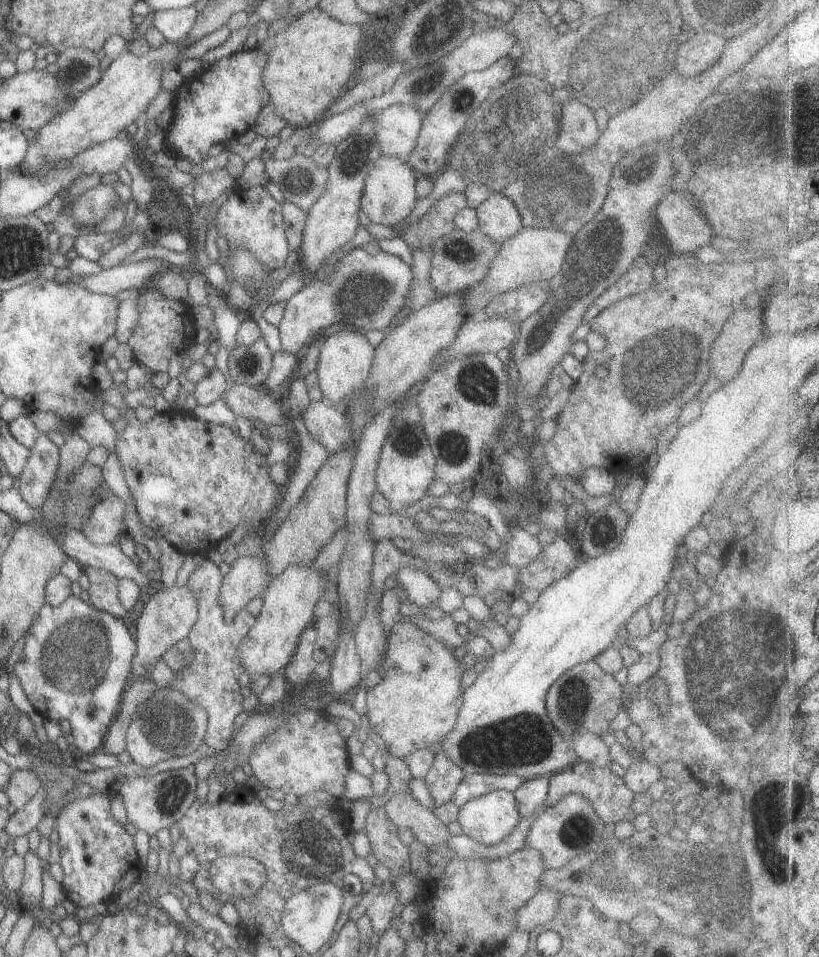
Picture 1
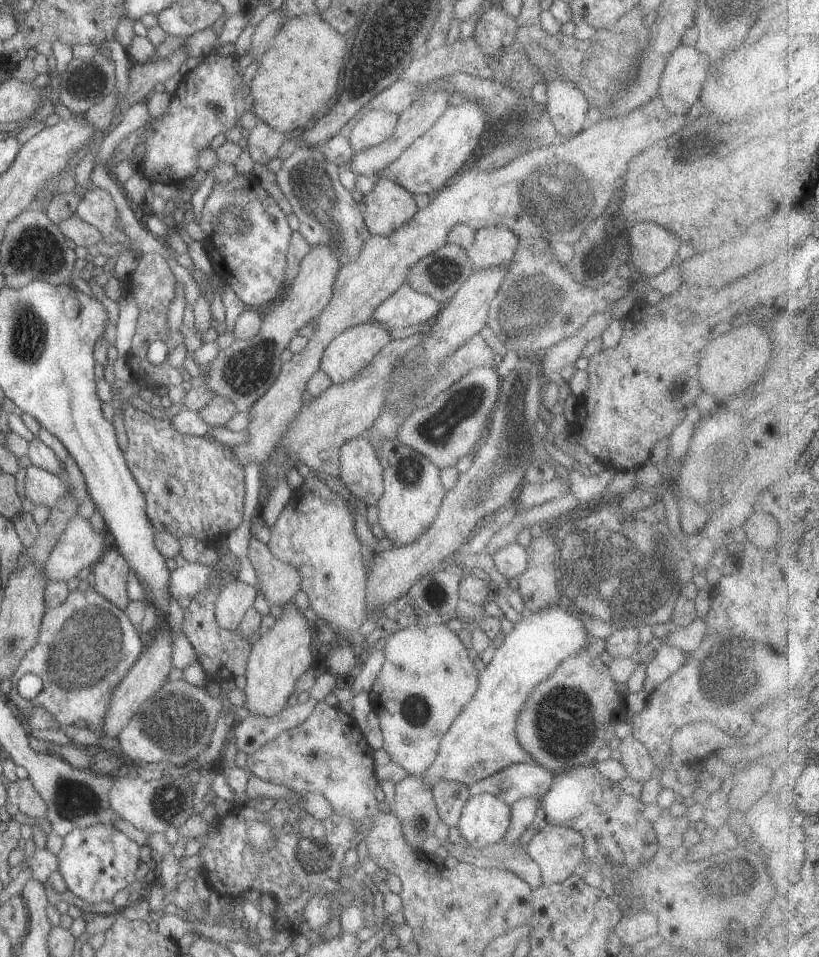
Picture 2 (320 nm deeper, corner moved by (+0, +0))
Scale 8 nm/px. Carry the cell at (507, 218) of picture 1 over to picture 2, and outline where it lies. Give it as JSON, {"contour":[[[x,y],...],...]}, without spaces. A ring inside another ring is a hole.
{"contour":[[[502,224],[486,226],[475,231],[473,242],[465,250],[465,256],[473,270],[483,270],[483,268],[497,267],[507,264],[513,256],[517,237]]]}

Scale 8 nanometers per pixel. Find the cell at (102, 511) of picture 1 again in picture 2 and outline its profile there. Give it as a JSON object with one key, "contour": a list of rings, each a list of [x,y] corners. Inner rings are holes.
{"contour":[[[75,514],[69,519],[64,531],[61,532],[57,542],[49,551],[45,562],[41,566],[42,573],[47,580],[66,582],[69,578],[76,576],[79,570],[91,567],[94,562],[97,562],[104,550],[103,532],[94,532],[88,519],[81,518]]]}

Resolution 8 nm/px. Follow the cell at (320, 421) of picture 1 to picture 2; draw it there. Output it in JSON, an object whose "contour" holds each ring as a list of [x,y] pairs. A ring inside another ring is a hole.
{"contour":[[[362,435],[347,440],[338,450],[339,480],[348,489],[348,492],[357,500],[363,501],[367,507],[375,505],[382,495],[382,466],[378,463],[375,448]]]}

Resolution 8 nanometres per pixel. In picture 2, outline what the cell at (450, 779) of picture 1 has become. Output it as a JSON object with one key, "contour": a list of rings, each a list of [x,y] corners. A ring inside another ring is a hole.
{"contour":[[[441,779],[436,782],[430,791],[438,814],[438,820],[448,828],[456,826],[460,810],[470,797],[467,786],[455,781]]]}

